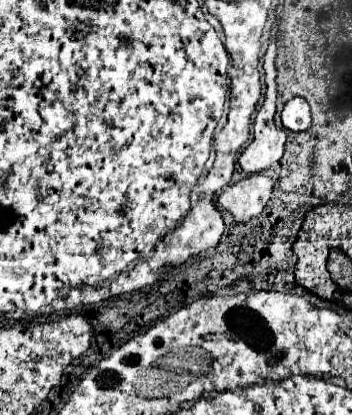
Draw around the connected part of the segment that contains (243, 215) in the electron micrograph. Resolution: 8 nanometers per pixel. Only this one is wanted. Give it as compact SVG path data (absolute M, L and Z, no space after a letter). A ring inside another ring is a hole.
M252 174L238 180L232 186L226 186L224 192L218 196L218 204L232 212L234 220L246 222L258 216L272 194L272 180L264 174Z

